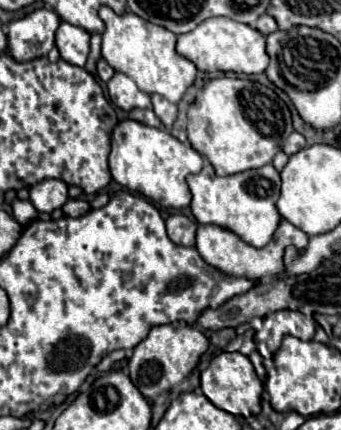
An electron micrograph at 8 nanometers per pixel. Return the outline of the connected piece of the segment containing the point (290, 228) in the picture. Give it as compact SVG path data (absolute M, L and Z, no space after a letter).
M281 220L273 240L265 246L265 248L253 248L247 242L243 242L239 236L235 236L233 232L215 226L215 224L199 224L197 234L195 234L195 248L199 250L201 258L209 264L215 266L217 270L229 274L229 276L237 276L237 278L249 278L249 280L261 280L265 276L279 276L285 272L285 264L283 264L283 254L287 246L295 246L299 252L303 252L307 248L309 236L305 232L301 232L299 228L295 228L291 222Z

